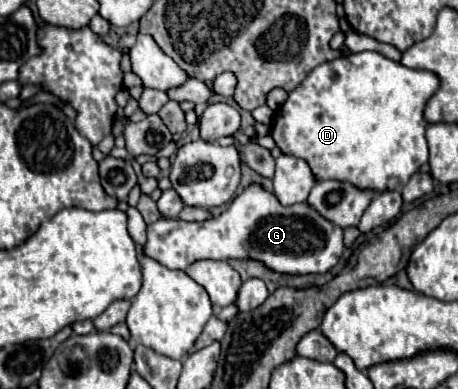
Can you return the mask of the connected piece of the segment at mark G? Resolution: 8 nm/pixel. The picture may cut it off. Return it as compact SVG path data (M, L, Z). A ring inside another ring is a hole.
M251 184L247 186L233 202L231 206L217 218L205 220L205 222L183 222L183 220L163 220L163 222L153 222L147 226L147 244L145 244L145 254L159 264L173 268L173 270L185 270L189 264L211 258L211 260L257 260L269 266L269 270L279 272L279 274L325 274L331 270L343 252L343 228L333 226L327 218L317 214L313 206L307 202L293 204L293 206L281 206L277 202L277 196L263 188L261 184Z

